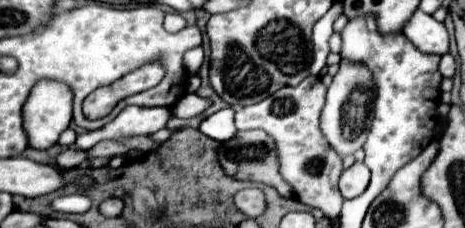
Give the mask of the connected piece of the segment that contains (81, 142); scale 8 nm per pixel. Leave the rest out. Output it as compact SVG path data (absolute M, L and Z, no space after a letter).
M125 107L121 115L117 115L111 123L97 131L85 131L77 137L77 147L81 151L89 151L93 145L97 145L103 139L121 139L121 137L131 137L131 135L153 135L159 129L167 125L171 117L171 111L167 107Z

